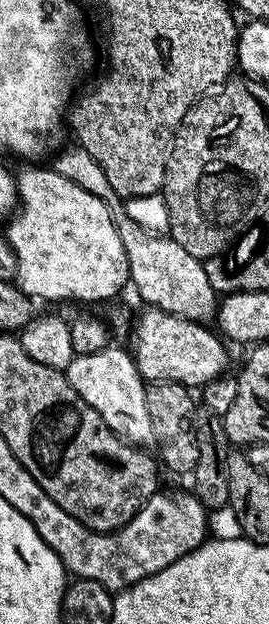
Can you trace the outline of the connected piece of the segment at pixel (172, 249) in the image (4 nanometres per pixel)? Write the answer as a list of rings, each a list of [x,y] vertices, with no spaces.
[[[79,144],[65,146],[51,162],[51,169],[59,176],[67,176],[71,184],[79,184],[83,192],[91,192],[108,208],[115,228],[119,232],[119,240],[123,240],[123,252],[129,265],[129,282],[137,289],[139,297],[145,301],[146,307],[162,310],[175,316],[183,316],[192,322],[208,323],[217,313],[219,295],[211,288],[211,280],[207,280],[207,272],[202,259],[191,256],[175,239],[162,236],[160,233],[144,230],[125,211],[125,202],[111,188],[103,168],[99,168],[99,160],[87,152]]]

